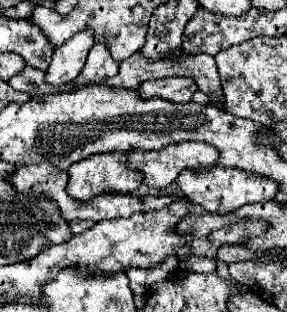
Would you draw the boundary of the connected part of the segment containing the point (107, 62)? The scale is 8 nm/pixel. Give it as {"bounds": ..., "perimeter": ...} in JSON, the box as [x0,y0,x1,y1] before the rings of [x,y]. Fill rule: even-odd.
{"bounds":[77,39,119,87],"perimeter":[[[101,39],[89,51],[87,63],[85,63],[81,75],[77,77],[77,83],[79,83],[79,87],[83,87],[83,83],[95,83],[105,77],[115,77],[117,69],[119,69],[119,63],[111,57],[111,53],[107,49],[107,41]]]}

